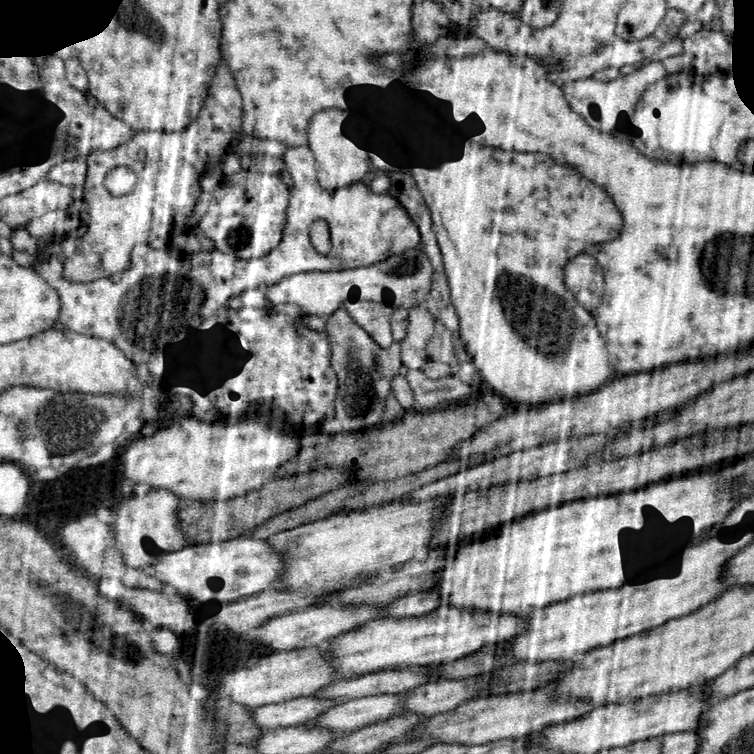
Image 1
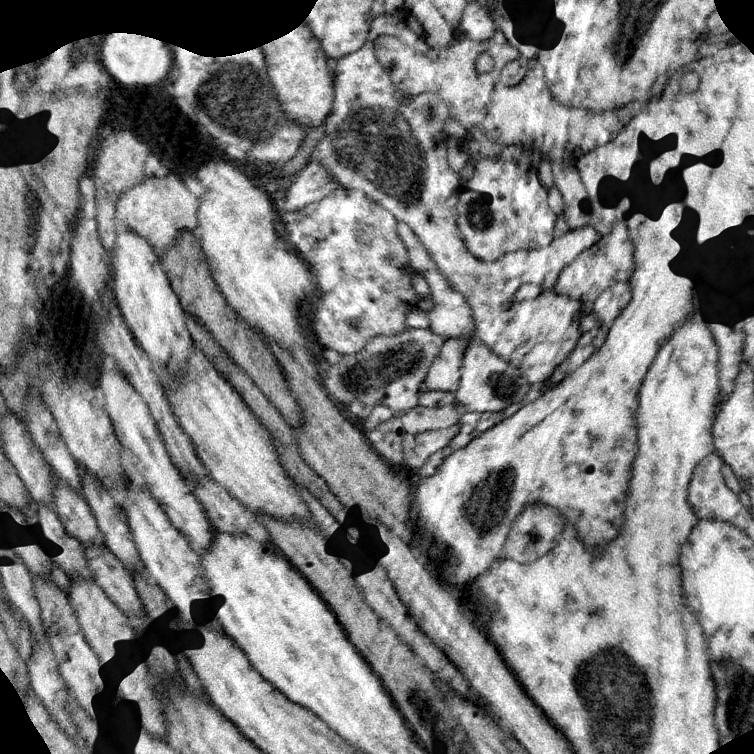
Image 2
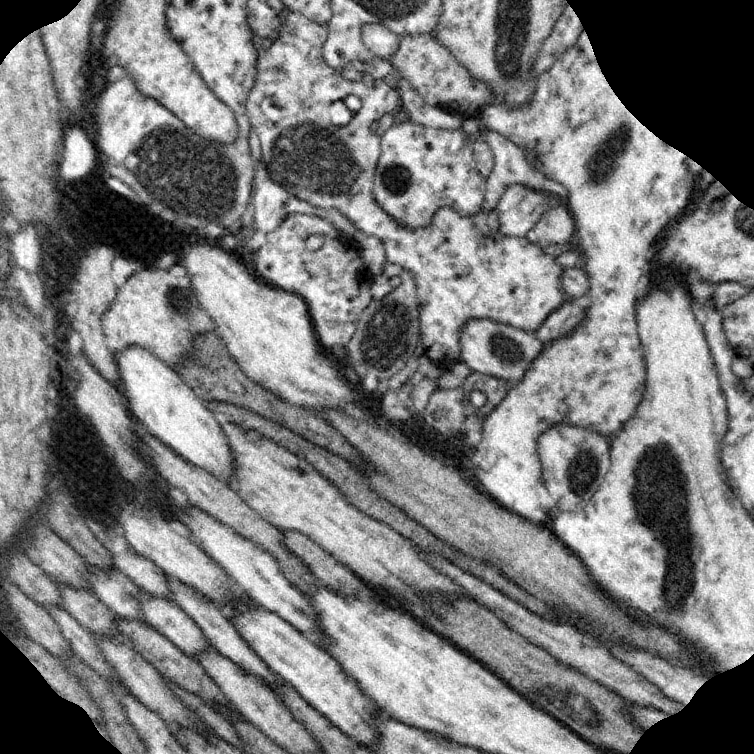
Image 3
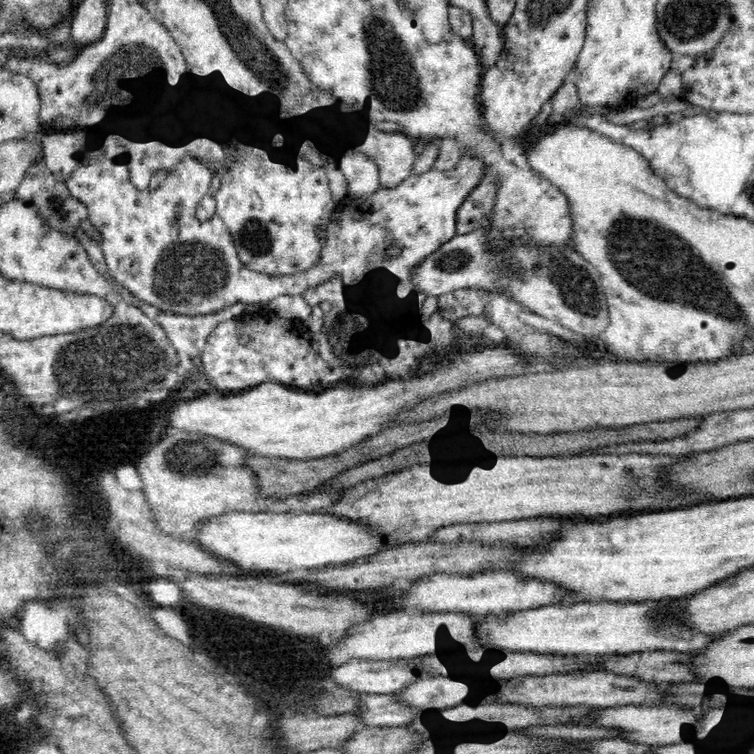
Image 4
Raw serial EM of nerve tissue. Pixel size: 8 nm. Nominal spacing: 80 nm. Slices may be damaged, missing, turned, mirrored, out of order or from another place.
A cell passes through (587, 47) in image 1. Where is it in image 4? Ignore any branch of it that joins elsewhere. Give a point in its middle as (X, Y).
(621, 60)

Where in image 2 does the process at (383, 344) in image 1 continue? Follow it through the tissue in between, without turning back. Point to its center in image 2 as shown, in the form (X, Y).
(374, 144)

